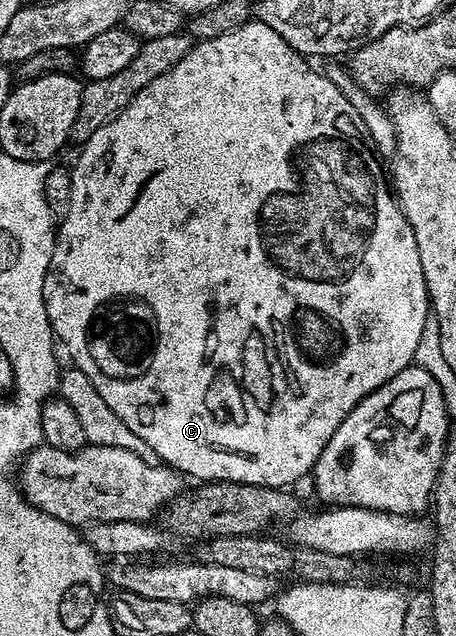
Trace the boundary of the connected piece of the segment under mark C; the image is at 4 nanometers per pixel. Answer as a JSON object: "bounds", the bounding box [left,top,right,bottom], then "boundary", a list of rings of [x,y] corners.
{"bounds":[44,21,430,489],"boundary":[[[249,21],[226,33],[222,37],[202,39],[193,42],[190,53],[174,65],[162,77],[154,77],[146,89],[125,105],[114,118],[109,119],[97,129],[94,134],[79,148],[80,156],[76,159],[76,167],[71,168],[72,188],[70,189],[70,209],[62,216],[58,223],[54,253],[50,257],[48,272],[44,278],[44,304],[46,317],[52,326],[52,334],[58,340],[59,346],[68,350],[72,358],[71,366],[75,370],[86,373],[94,389],[102,396],[102,401],[114,409],[118,417],[122,417],[122,425],[127,425],[130,433],[142,437],[150,449],[154,449],[157,460],[167,465],[173,471],[180,472],[181,476],[193,475],[196,481],[219,481],[222,483],[245,483],[246,485],[262,485],[263,487],[278,487],[288,489],[298,481],[303,474],[311,472],[316,466],[322,449],[334,437],[338,425],[353,411],[360,402],[374,389],[386,385],[390,377],[402,373],[402,369],[413,366],[418,349],[418,341],[422,338],[422,329],[426,329],[426,321],[430,317],[428,290],[422,273],[422,261],[418,261],[418,241],[414,241],[414,229],[410,221],[406,221],[397,196],[386,178],[386,171],[380,168],[376,160],[377,152],[370,146],[366,124],[359,116],[357,109],[350,105],[350,101],[334,84],[329,81],[325,72],[311,67],[309,60],[299,55],[270,25],[259,21]]]}

